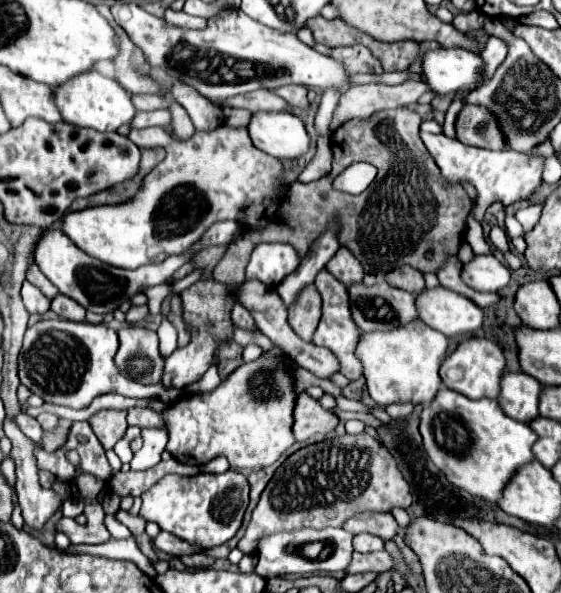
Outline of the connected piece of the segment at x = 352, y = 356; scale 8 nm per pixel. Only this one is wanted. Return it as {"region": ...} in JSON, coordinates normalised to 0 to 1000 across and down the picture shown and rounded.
{"region":[[[574,454],[563,464],[563,487],[574,497],[574,535],[567,545],[567,555],[556,565],[556,578],[560,582],[574,582],[581,589],[588,589],[595,595],[595,602],[606,612],[606,629],[617,632],[620,639],[635,642],[645,636],[645,622],[642,622],[642,609],[635,609],[635,575],[642,568],[642,558],[635,555],[635,545],[627,541],[624,531],[624,514],[620,514],[620,491],[617,481],[610,481],[606,474],[599,474],[599,467],[592,467],[581,454]]]}

